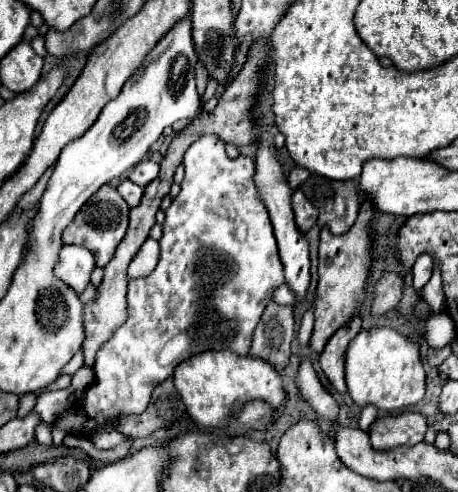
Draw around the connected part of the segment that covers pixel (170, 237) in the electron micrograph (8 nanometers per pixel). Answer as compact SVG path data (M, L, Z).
M207 134L187 148L183 164L185 178L181 182L181 192L165 210L163 238L159 240L159 264L147 278L129 282L127 320L115 330L105 346L97 350L93 366L95 382L85 390L85 402L79 406L85 422L77 422L77 418L61 422L61 426L71 434L85 432L85 436L93 436L99 430L111 428L123 414L143 412L153 388L169 378L177 364L189 356L205 350L231 350L239 356L247 356L261 312L269 304L273 292L283 284L283 264L277 254L271 220L253 180L253 158L239 156L231 160L225 154L225 142L221 142L219 136Z

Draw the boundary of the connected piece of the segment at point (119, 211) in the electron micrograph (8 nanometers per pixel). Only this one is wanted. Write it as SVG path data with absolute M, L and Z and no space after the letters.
M105 184L105 188L101 188L87 202L87 206L81 212L77 212L77 216L73 218L73 224L69 224L69 228L65 228L63 242L65 244L79 244L79 246L89 248L95 256L97 266L103 268L103 266L107 266L107 262L115 254L115 248L119 246L119 242L123 240L127 224L129 224L129 204L121 198L121 194L117 192L115 186Z

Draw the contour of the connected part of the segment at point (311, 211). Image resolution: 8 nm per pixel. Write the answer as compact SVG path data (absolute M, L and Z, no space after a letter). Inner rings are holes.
M301 190L293 192L293 198L291 198L291 206L293 206L293 212L295 212L295 224L297 228L305 234L307 230L311 230L311 226L317 222L317 208L313 208L313 204L303 196Z

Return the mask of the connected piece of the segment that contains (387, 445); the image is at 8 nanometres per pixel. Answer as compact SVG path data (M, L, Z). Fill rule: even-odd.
M419 412L387 414L373 422L371 444L375 450L391 450L395 446L415 446L423 442L427 418Z

